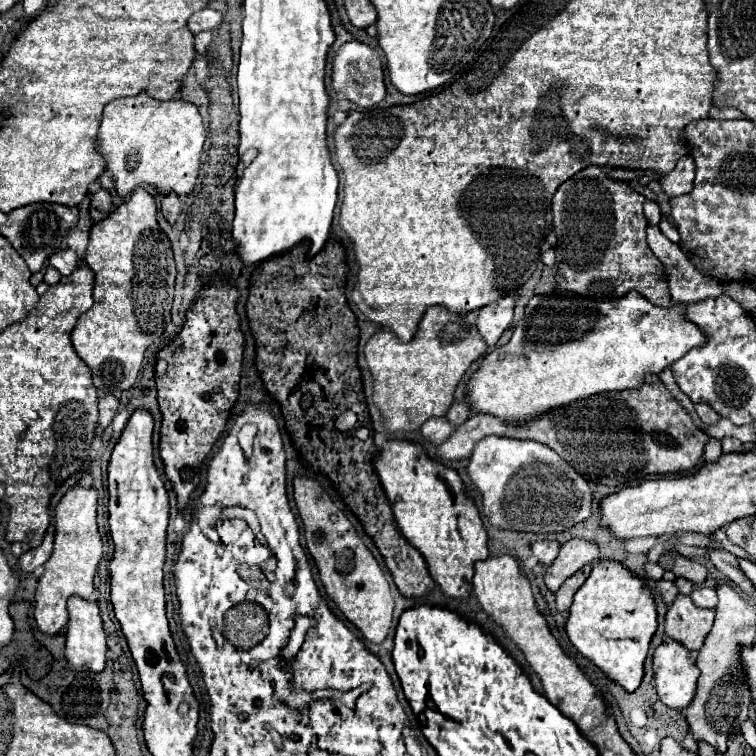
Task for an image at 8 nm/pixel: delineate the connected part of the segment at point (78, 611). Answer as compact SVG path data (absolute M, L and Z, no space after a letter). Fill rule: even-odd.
M70 596L68 600L68 626L66 626L66 660L76 670L92 670L102 672L106 664L106 632L100 616L100 608L96 602L84 600L80 596Z

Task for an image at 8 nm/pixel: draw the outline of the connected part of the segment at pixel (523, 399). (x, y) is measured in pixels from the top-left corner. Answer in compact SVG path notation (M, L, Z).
M560 290L536 294L516 324L510 342L494 348L480 360L480 368L466 384L466 404L474 414L492 414L502 422L522 426L574 400L612 390L638 388L644 384L646 374L660 374L690 348L706 342L708 334L686 318L686 310L688 304L660 308L634 290L616 300L592 300Z

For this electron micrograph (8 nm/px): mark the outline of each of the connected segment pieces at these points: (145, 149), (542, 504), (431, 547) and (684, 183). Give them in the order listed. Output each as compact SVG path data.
M146 92L132 98L120 98L104 108L104 120L98 134L98 150L114 174L116 190L122 198L138 186L150 184L164 194L190 194L196 186L202 146L206 132L198 108L184 100L156 100Z
M482 438L470 456L468 476L482 496L482 512L486 516L494 514L494 528L500 530L564 532L590 516L592 490L588 482L554 450L534 440Z
M404 440L388 442L374 464L392 504L396 524L404 538L424 556L432 580L448 598L468 602L472 596L474 564L488 558L488 536L478 508L464 492L460 476L432 462L420 446Z
M684 156L672 172L668 172L666 176L660 178L662 192L668 196L688 194L688 190L692 190L692 182L694 182L694 170L696 170L696 166L694 166L692 156Z

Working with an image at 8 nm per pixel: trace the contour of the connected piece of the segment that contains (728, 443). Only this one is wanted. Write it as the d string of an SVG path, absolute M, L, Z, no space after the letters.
M728 436L722 440L722 454L732 454L732 452L738 452L738 454L744 452L744 444L740 440Z

